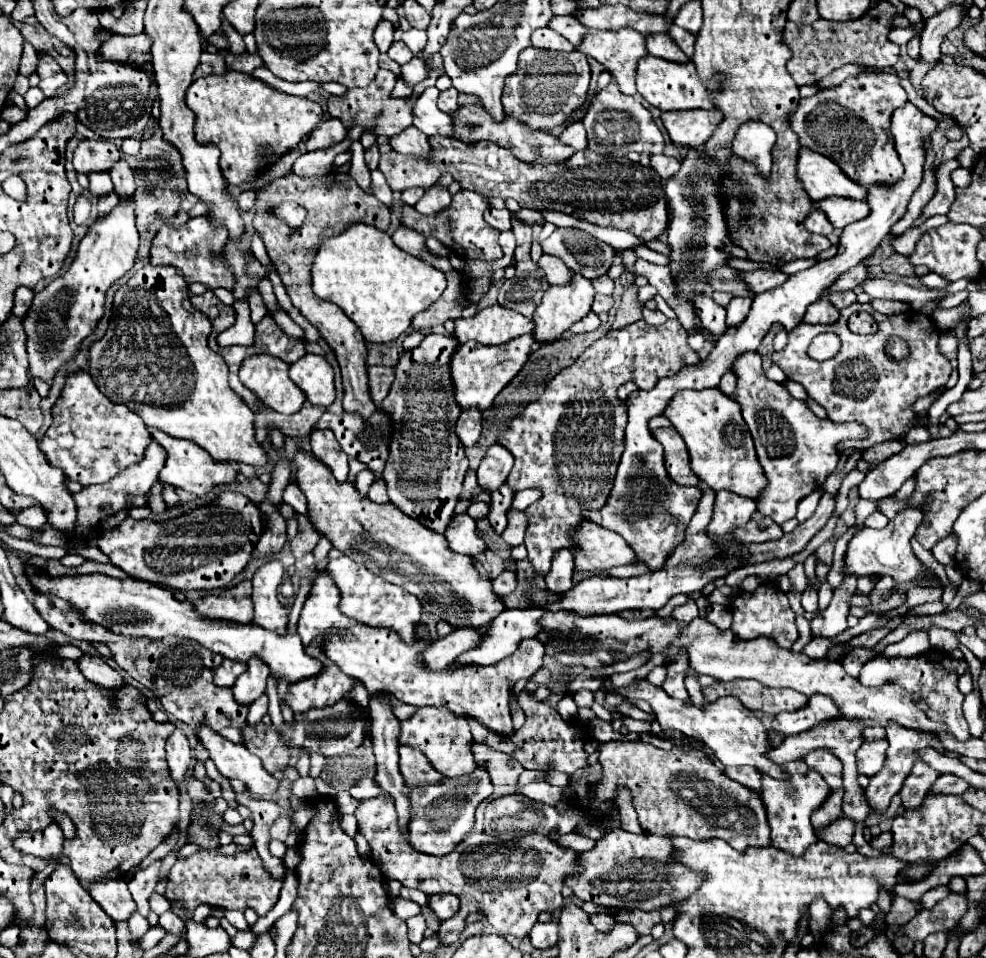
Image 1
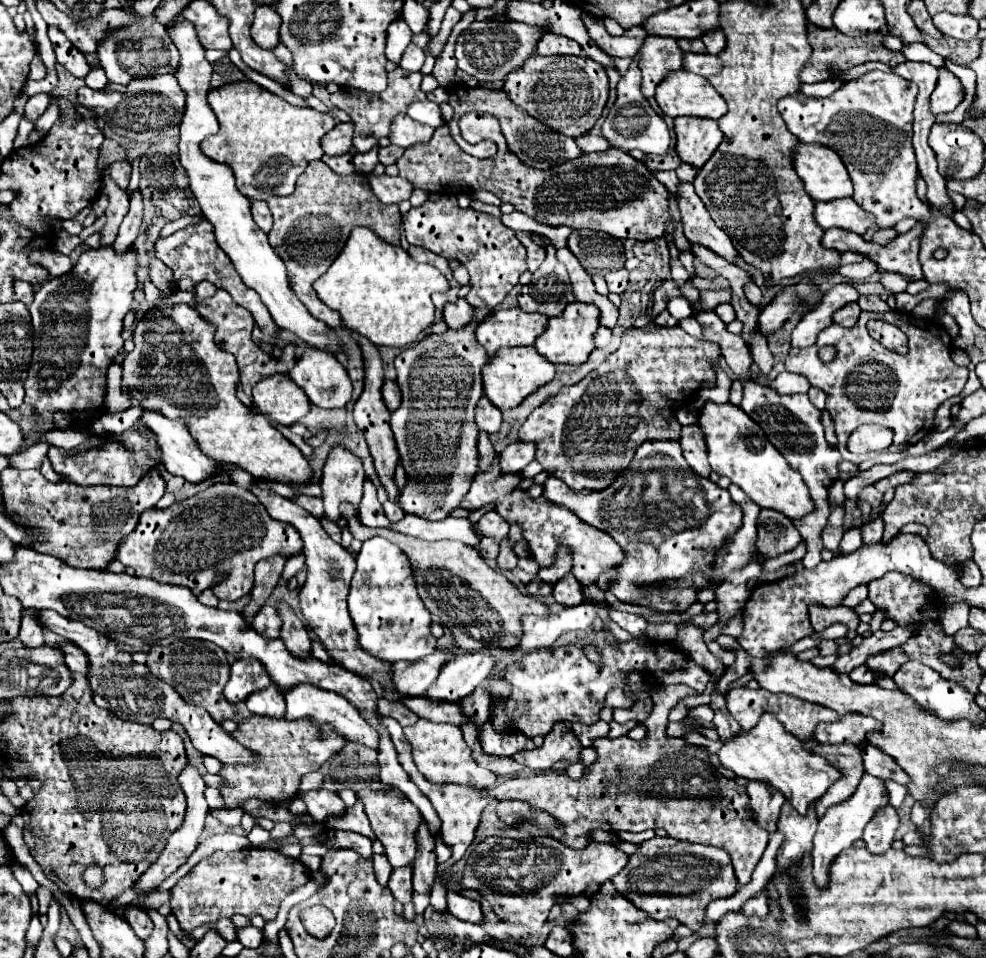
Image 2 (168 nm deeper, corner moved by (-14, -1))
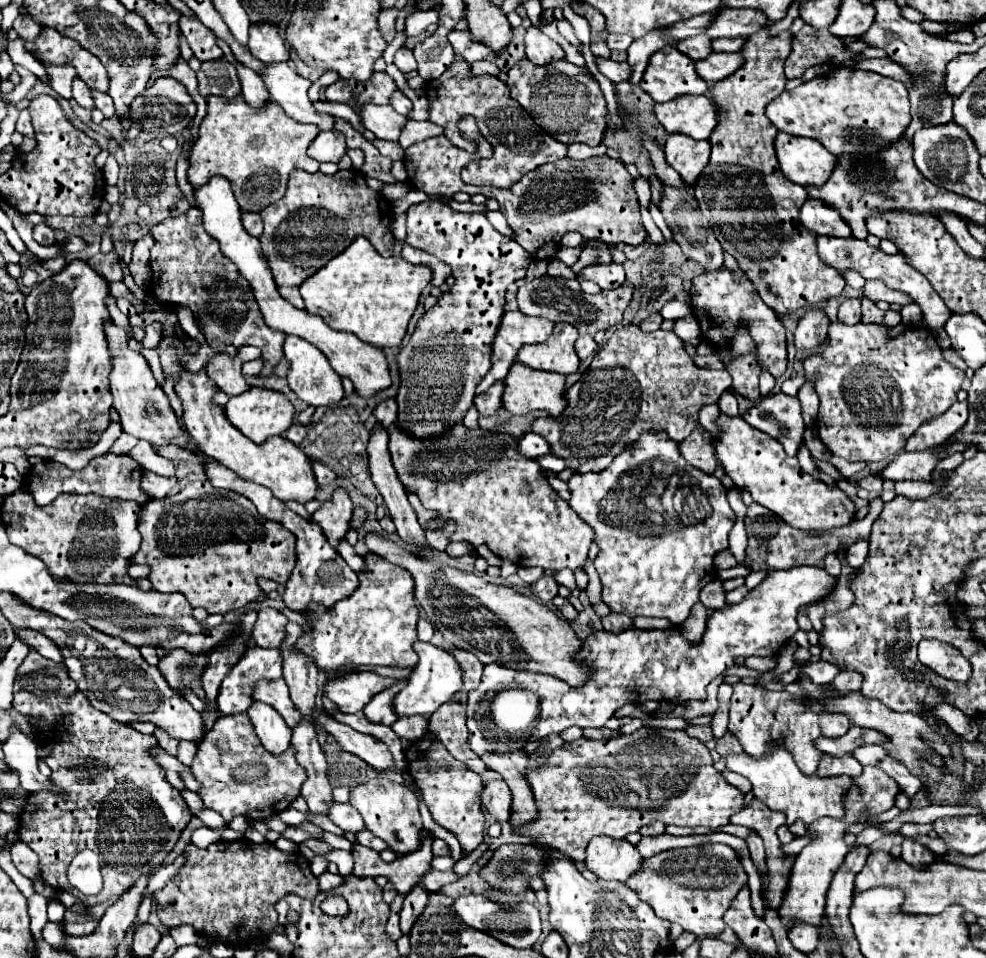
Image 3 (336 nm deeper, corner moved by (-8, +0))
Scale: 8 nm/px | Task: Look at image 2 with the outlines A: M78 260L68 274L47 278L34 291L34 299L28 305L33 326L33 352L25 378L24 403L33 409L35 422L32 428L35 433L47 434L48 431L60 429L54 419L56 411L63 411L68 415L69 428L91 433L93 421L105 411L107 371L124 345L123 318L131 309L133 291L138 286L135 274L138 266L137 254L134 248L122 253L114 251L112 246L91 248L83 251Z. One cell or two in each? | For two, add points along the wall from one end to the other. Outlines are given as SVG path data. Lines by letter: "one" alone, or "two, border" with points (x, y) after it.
A: one

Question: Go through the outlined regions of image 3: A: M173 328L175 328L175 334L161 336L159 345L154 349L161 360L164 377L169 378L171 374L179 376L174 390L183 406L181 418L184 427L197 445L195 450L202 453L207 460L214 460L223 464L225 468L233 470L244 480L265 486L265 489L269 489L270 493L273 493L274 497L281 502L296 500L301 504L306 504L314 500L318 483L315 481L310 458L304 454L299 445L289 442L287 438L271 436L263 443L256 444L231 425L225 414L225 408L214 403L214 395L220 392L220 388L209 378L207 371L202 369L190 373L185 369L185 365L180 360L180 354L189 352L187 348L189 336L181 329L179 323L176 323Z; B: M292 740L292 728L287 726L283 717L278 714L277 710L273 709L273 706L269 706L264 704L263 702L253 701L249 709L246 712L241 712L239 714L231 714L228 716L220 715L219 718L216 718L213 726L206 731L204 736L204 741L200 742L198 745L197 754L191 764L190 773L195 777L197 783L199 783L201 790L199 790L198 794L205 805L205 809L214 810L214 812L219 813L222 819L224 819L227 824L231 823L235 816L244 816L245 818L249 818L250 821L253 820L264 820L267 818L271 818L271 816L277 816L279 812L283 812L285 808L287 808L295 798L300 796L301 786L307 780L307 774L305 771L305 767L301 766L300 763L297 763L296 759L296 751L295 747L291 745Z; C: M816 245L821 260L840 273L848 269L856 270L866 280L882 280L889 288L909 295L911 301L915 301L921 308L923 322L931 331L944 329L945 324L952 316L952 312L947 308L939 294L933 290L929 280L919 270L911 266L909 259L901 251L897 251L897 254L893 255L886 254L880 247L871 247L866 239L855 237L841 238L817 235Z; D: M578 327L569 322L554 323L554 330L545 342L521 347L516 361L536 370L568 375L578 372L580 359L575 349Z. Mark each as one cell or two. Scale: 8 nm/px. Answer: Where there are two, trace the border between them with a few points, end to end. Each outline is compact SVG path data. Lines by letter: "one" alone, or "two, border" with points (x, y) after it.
A: one
B: two, border (245, 713), (248, 715), (260, 743), (271, 753), (281, 753), (290, 744)
C: one
D: one

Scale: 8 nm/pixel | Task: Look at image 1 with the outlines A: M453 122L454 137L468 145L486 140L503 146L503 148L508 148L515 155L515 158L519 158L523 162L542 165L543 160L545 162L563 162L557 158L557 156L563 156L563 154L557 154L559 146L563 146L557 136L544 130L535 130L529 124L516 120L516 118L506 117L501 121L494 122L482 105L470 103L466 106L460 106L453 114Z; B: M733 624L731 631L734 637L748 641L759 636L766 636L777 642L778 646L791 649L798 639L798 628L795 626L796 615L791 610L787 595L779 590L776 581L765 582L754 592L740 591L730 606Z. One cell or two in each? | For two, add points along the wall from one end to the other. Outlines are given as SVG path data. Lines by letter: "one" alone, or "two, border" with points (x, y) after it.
A: one
B: one

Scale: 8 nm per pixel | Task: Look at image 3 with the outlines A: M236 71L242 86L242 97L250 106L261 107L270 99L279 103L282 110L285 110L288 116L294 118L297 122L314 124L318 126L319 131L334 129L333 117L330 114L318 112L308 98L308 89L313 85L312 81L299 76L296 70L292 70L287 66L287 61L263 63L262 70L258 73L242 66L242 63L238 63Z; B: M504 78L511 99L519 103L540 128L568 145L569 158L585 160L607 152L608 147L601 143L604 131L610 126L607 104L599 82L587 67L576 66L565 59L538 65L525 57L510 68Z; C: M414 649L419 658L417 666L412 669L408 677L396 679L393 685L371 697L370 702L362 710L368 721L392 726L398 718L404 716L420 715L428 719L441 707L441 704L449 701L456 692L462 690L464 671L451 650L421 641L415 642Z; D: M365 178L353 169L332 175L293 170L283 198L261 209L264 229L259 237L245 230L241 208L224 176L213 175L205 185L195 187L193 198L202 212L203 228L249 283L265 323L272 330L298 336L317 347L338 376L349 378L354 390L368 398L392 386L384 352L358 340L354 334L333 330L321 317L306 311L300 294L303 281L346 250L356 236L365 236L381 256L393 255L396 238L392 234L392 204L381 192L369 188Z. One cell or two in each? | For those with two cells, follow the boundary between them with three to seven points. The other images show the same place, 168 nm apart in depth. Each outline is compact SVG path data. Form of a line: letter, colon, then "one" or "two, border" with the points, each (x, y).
A: two, border (258, 73), (264, 86), (270, 98)
B: two, border (600, 143), (588, 145), (580, 141), (574, 141), (568, 145)
C: two, border (409, 676), (408, 682), (393, 701), (393, 707), (399, 717)
D: two, border (258, 237), (261, 252), (272, 273), (272, 278), (278, 292), (297, 308), (304, 309)

